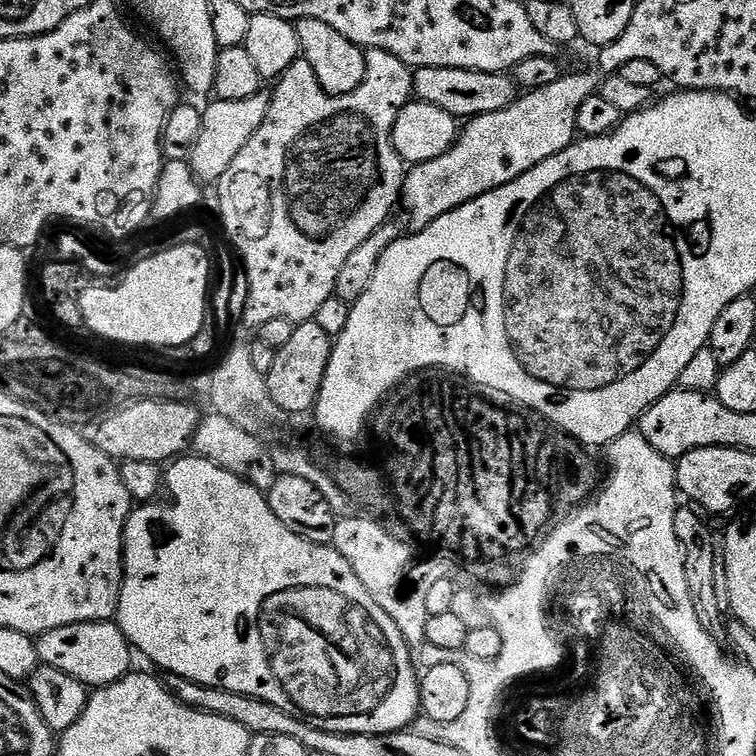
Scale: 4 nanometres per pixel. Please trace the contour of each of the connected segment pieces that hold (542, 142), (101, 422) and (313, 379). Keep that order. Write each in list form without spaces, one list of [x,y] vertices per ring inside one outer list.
[[[592,72],[577,76],[561,75],[558,82],[542,86],[533,92],[525,91],[506,110],[471,117],[463,125],[456,145],[446,154],[430,162],[411,165],[404,177],[402,208],[408,211],[413,229],[430,226],[442,214],[502,186],[514,182],[526,170],[538,166],[546,158],[566,150],[577,139],[578,106],[586,98],[597,95],[601,77]]]
[[[183,399],[138,400],[123,410],[113,411],[95,422],[83,425],[82,431],[84,437],[94,446],[98,446],[98,450],[102,450],[102,454],[106,454],[111,460],[163,465],[179,457],[187,449],[184,447],[193,443],[200,425],[202,412],[194,405],[184,403]]]
[[[307,320],[296,325],[294,334],[287,340],[286,346],[276,349],[274,366],[270,366],[267,374],[267,384],[270,398],[285,412],[311,413],[316,407],[316,399],[322,390],[322,378],[326,378],[326,366],[330,366],[330,354],[334,337],[326,334],[322,326],[315,320]]]

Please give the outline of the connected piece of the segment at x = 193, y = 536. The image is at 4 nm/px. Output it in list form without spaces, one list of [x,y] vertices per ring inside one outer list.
[[[184,454],[167,465],[162,476],[162,484],[168,488],[168,497],[155,502],[144,502],[133,507],[124,527],[124,584],[120,587],[120,605],[115,619],[122,634],[137,653],[153,660],[161,673],[173,672],[195,684],[211,688],[225,688],[238,694],[270,702],[278,710],[286,710],[294,718],[327,732],[342,734],[390,734],[411,729],[415,725],[420,710],[420,676],[412,665],[413,649],[408,647],[402,630],[394,623],[394,618],[370,598],[366,586],[362,586],[354,566],[338,554],[338,550],[327,544],[315,544],[290,530],[270,510],[268,497],[250,482],[219,468],[205,456]]]

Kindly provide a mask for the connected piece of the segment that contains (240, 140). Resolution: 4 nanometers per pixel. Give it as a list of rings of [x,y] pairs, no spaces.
[[[262,90],[254,94],[254,98],[242,98],[239,102],[213,99],[212,105],[203,109],[202,134],[198,136],[198,146],[194,146],[194,154],[190,161],[197,180],[201,182],[220,181],[222,174],[226,174],[230,162],[238,158],[242,146],[246,146],[246,142],[250,142],[250,138],[258,134],[258,126],[266,122],[266,114],[270,110],[271,101],[271,95]]]

